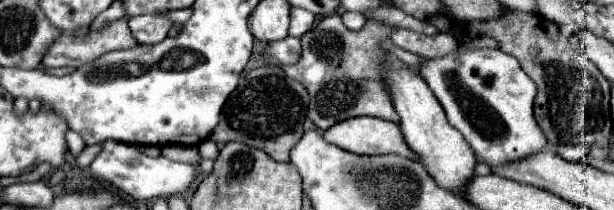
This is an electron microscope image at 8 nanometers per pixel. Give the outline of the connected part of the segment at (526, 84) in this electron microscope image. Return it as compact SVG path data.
M456 48L440 58L420 58L418 72L442 104L448 122L460 130L474 154L484 162L500 166L546 146L546 138L532 114L536 86L516 58L498 48Z

